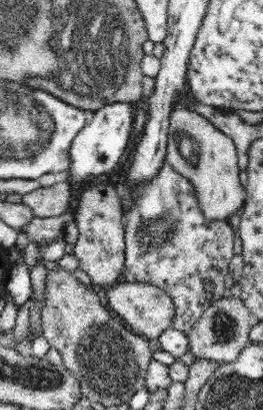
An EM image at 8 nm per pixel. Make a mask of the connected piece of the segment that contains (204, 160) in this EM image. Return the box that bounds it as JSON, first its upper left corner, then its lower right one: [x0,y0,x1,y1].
[167,105,247,221]

